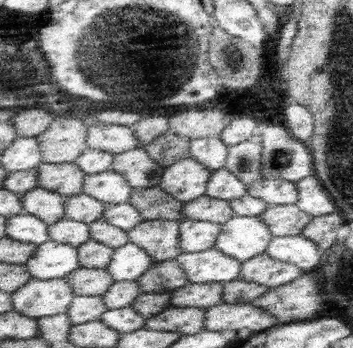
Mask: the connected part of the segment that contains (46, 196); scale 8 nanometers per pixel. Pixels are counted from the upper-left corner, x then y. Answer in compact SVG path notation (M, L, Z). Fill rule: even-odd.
M35 188L22 195L23 213L27 212L39 217L48 225L59 222L65 217L65 200L59 192L51 192L45 188Z

